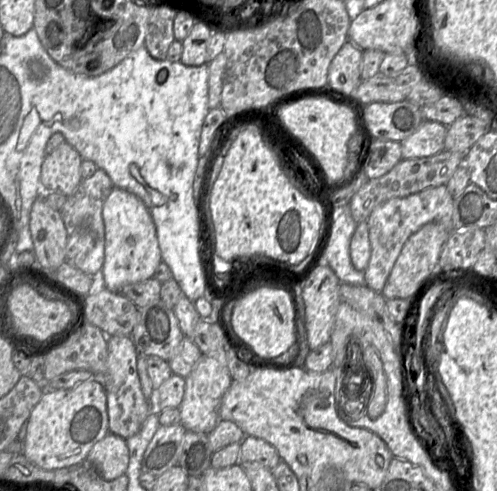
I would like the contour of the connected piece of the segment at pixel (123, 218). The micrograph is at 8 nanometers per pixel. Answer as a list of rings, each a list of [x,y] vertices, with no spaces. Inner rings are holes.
[[[114,187],[104,202],[102,216],[105,227],[104,263],[98,284],[112,292],[120,292],[128,284],[153,278],[162,261],[156,227],[145,204],[134,194]]]

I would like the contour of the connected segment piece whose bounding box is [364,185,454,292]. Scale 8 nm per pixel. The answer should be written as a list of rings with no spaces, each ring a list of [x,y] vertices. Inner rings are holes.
[[[445,185],[430,187],[411,195],[392,198],[376,206],[368,217],[370,259],[364,271],[366,285],[382,292],[386,280],[408,238],[429,222],[442,224],[451,234],[454,198]]]

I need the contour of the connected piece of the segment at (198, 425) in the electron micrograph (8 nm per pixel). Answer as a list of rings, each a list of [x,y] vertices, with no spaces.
[[[226,349],[218,350],[218,354],[203,355],[185,377],[185,392],[179,406],[183,427],[186,430],[209,434],[219,421],[218,409],[223,395],[232,382],[227,364]]]

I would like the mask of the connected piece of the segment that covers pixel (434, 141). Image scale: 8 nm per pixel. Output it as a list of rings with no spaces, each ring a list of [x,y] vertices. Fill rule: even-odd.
[[[424,120],[419,128],[401,142],[402,158],[422,158],[444,150],[447,126]]]

